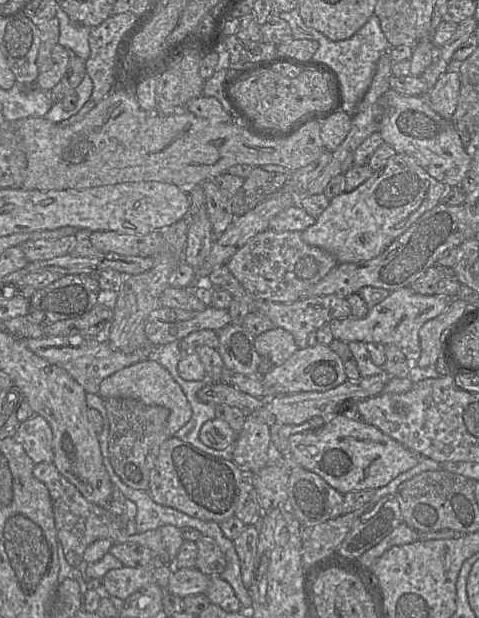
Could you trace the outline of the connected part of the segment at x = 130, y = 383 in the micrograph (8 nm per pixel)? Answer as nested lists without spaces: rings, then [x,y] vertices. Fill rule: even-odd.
[[[156,358],[132,364],[106,377],[99,386],[98,394],[102,399],[132,398],[146,404],[165,407],[169,411],[168,431],[170,436],[174,436],[192,417],[192,408],[182,388]]]

